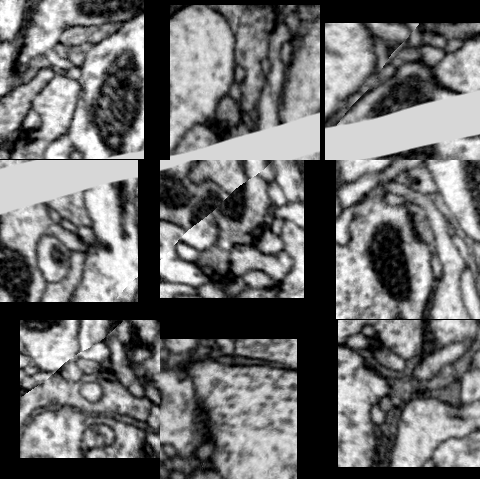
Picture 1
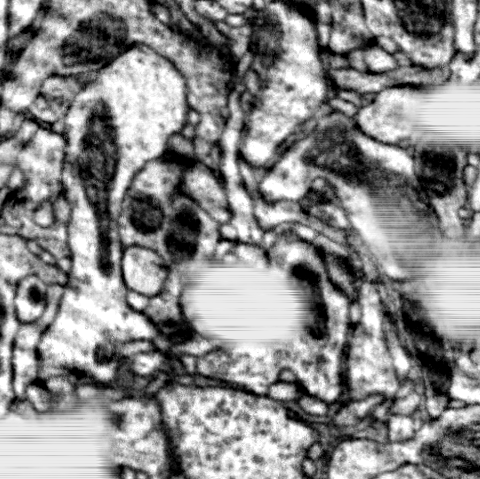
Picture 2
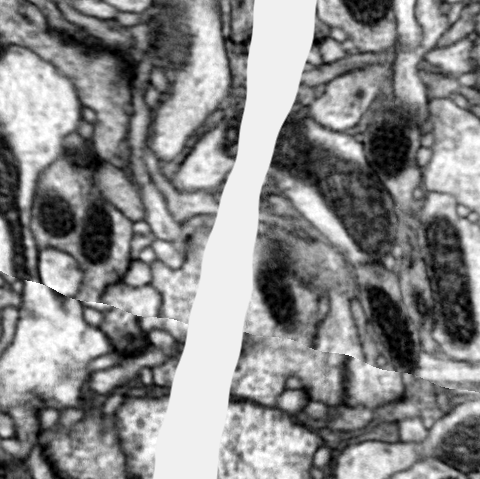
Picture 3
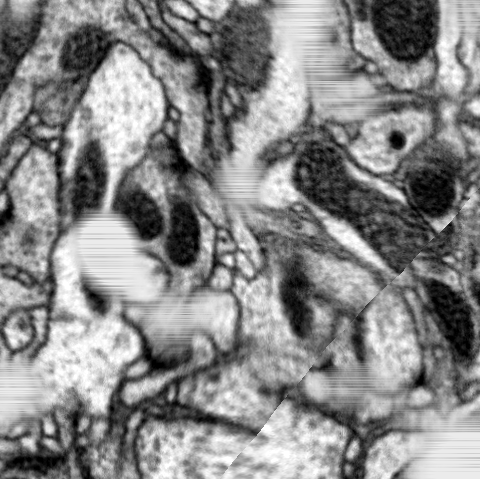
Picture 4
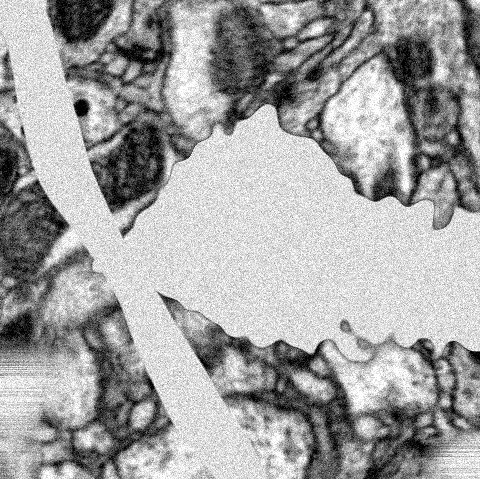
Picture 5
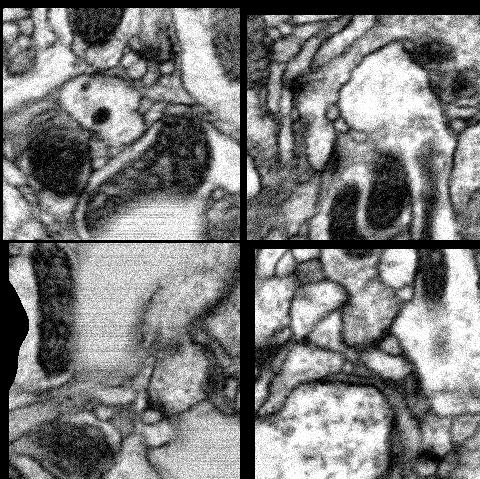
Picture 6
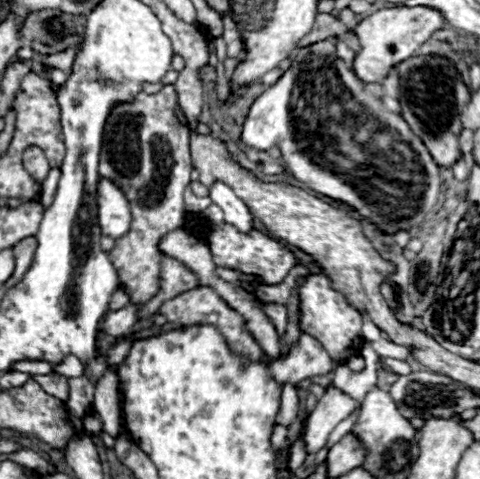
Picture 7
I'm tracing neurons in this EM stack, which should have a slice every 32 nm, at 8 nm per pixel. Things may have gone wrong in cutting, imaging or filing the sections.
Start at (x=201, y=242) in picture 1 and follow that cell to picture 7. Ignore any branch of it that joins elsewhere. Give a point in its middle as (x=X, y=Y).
(x=115, y=217)

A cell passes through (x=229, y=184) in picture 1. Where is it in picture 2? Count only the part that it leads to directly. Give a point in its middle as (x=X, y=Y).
(x=199, y=183)

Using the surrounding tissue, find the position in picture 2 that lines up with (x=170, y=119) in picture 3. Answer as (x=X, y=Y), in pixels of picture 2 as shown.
(x=261, y=124)

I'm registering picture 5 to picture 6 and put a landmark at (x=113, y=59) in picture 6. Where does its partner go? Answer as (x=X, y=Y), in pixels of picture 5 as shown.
(x=94, y=55)

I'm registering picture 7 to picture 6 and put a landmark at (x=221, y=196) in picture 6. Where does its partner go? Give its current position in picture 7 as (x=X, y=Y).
(x=271, y=154)

